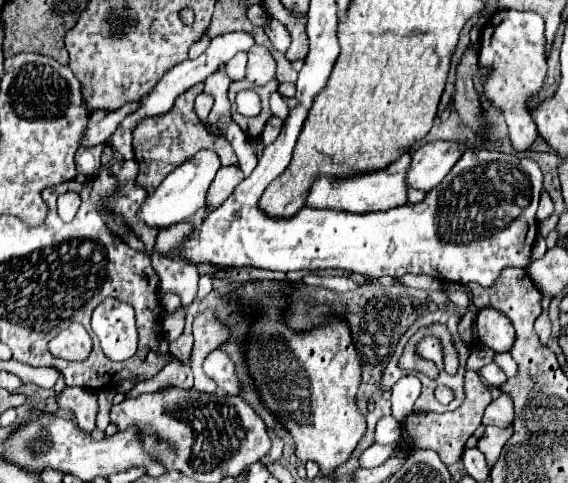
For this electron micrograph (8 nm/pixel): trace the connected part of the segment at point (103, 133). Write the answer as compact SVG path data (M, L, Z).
M127 103L113 113L107 113L107 111L93 113L87 123L87 133L83 133L83 141L79 141L79 145L93 147L97 143L103 143L117 129L119 121L123 121L123 117L127 117L127 113L135 111L137 107L139 107L139 103Z

